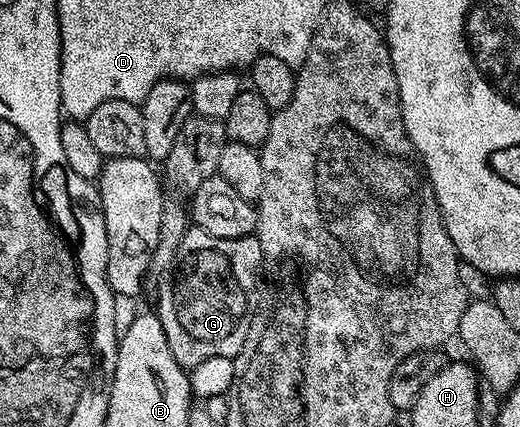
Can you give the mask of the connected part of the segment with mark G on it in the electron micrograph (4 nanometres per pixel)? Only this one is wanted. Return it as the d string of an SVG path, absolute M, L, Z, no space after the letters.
M191 227L184 235L180 247L176 247L176 255L170 268L166 270L158 285L158 306L156 312L164 327L164 335L168 339L168 347L183 369L190 371L194 366L212 356L228 356L235 358L244 347L244 339L250 330L252 308L250 309L250 293L260 281L262 252L257 236L240 239L216 239L216 235L208 235L208 231Z

